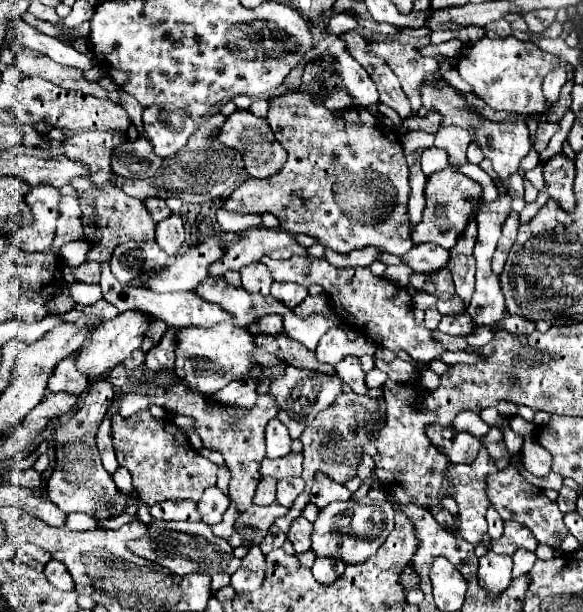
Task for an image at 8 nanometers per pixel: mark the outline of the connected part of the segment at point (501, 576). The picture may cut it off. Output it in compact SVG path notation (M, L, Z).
M487 552L483 558L479 558L479 584L491 594L503 592L511 582L511 568L513 558L511 556L499 556L495 552Z

